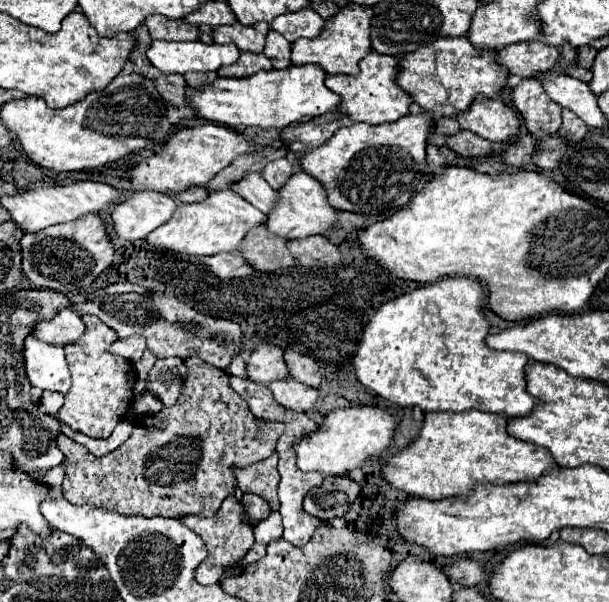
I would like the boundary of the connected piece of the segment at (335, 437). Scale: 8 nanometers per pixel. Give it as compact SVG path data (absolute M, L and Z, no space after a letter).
M351 406L351 408L331 410L317 424L315 432L311 432L295 442L297 466L303 472L315 470L323 476L347 474L351 468L365 464L369 458L381 456L389 448L395 428L397 428L397 422L391 418L389 412L385 412L381 408Z

